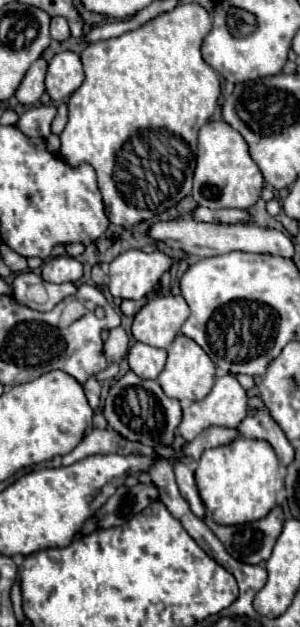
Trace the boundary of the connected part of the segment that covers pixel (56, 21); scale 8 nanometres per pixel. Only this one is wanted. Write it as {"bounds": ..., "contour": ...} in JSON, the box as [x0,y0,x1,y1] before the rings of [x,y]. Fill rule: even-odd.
{"bounds":[51,17,71,43],"contour":[[[53,17],[51,19],[51,37],[55,41],[59,41],[59,43],[63,43],[63,41],[67,41],[71,37],[69,23],[63,17]]]}

